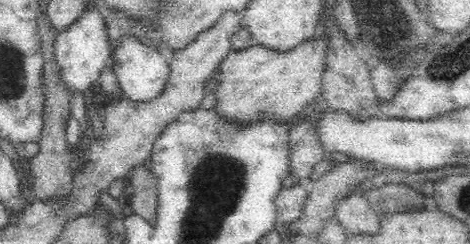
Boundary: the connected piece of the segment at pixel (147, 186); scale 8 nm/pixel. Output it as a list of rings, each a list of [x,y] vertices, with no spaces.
[[[142,166],[135,167],[128,176],[129,187],[133,190],[131,210],[144,222],[155,226],[158,211],[158,188],[151,171]]]

